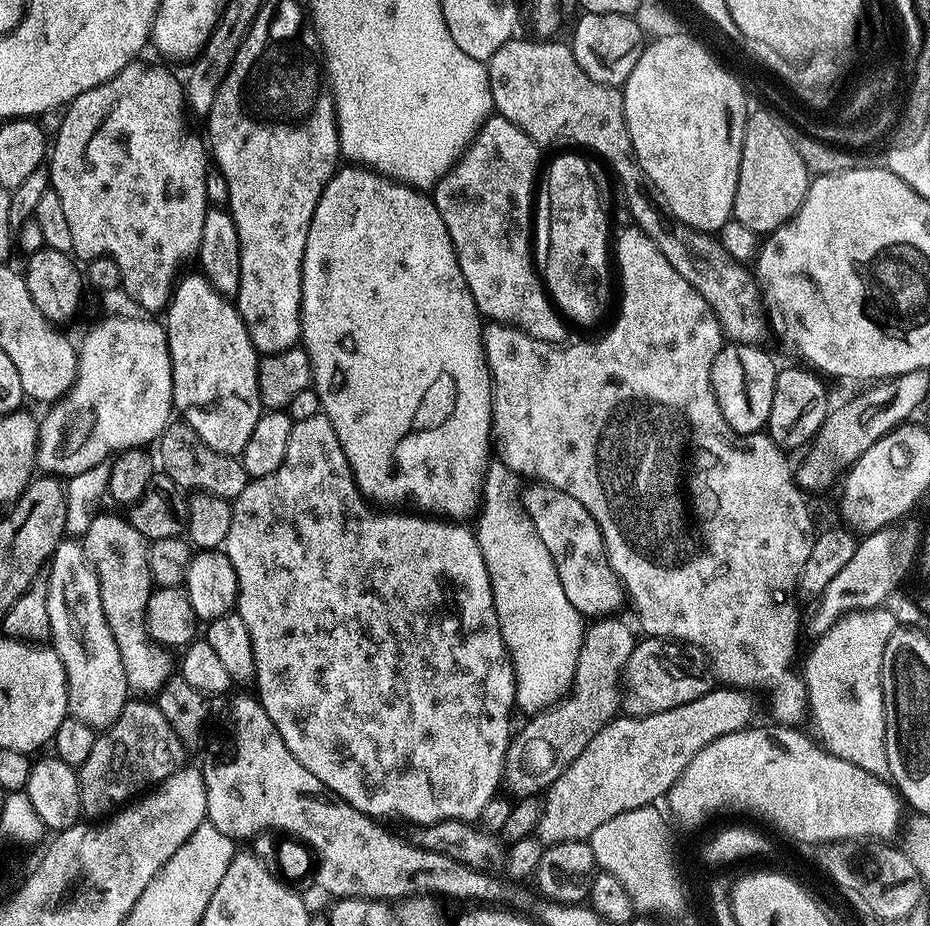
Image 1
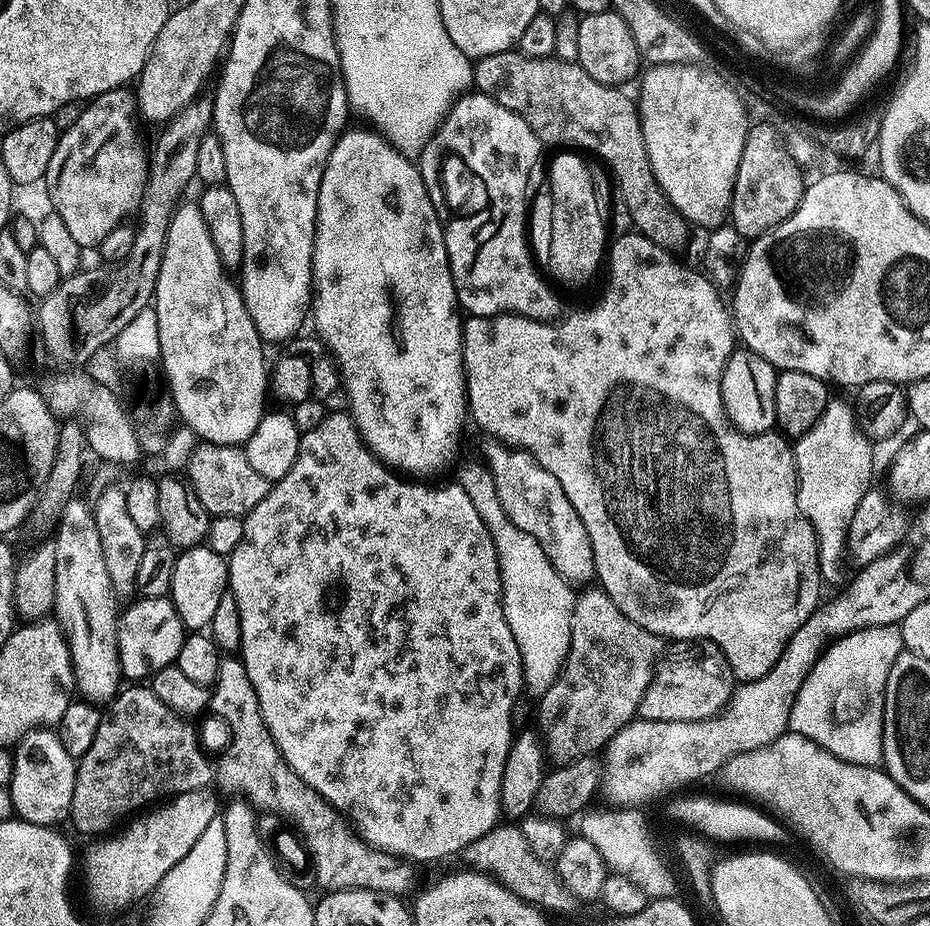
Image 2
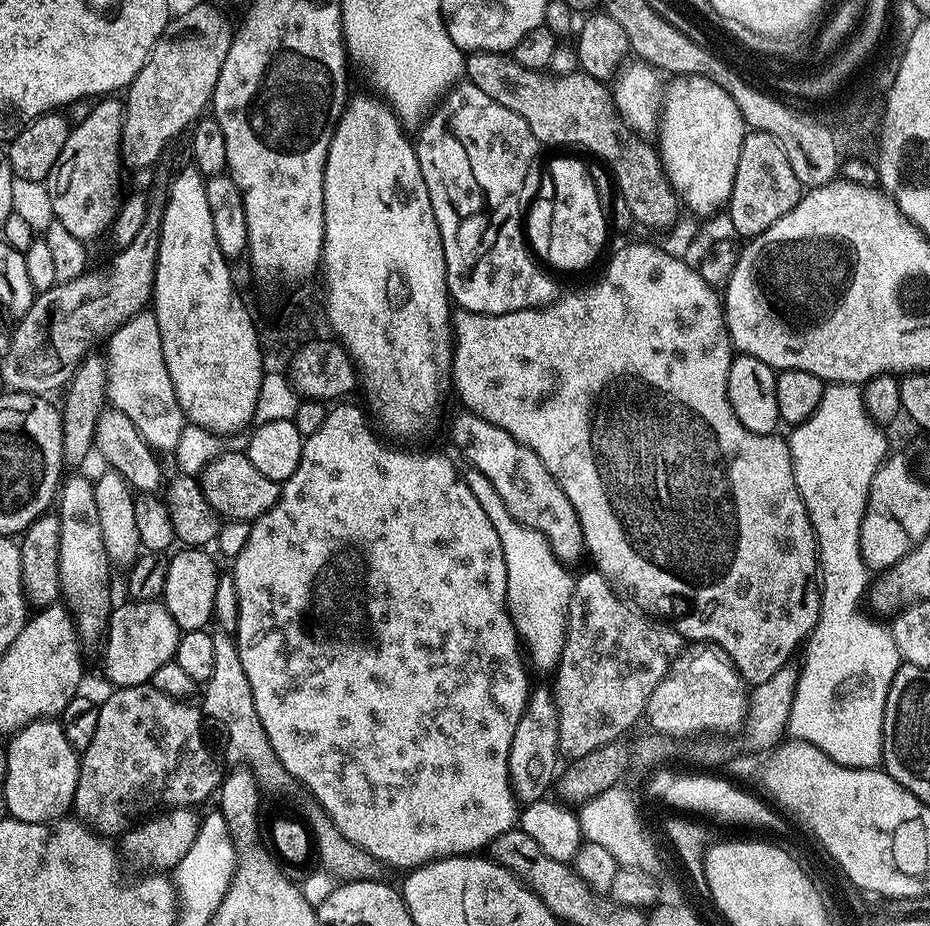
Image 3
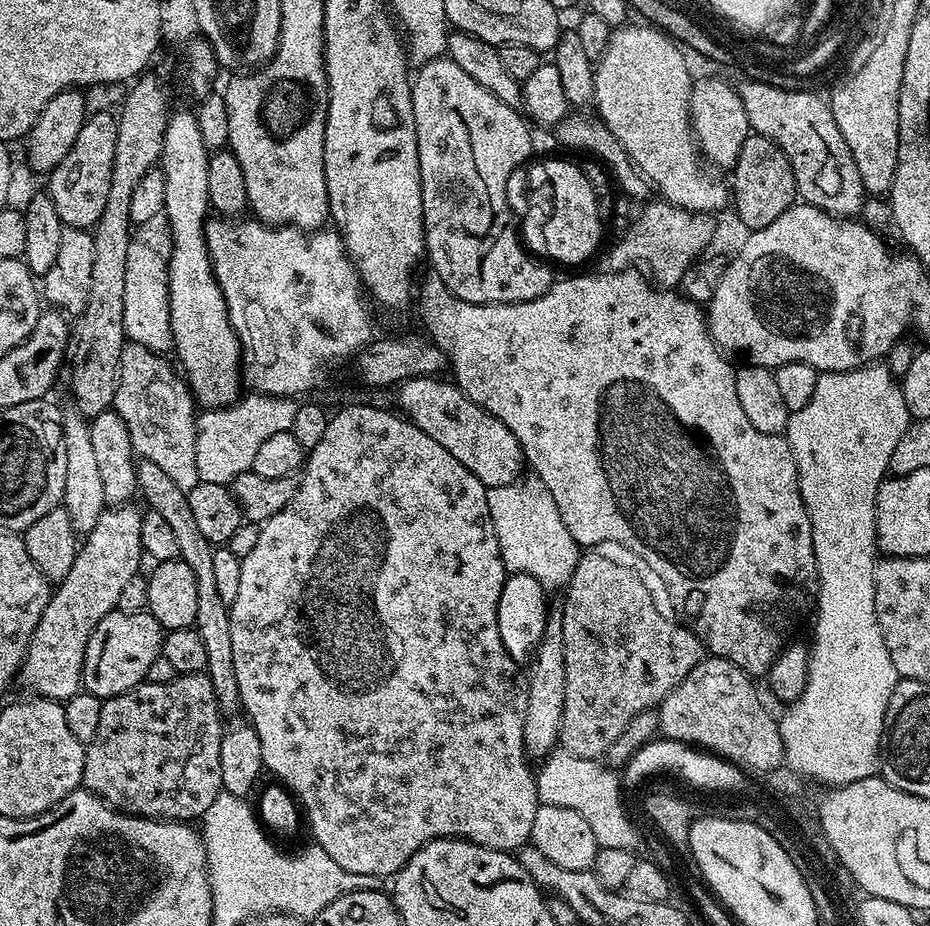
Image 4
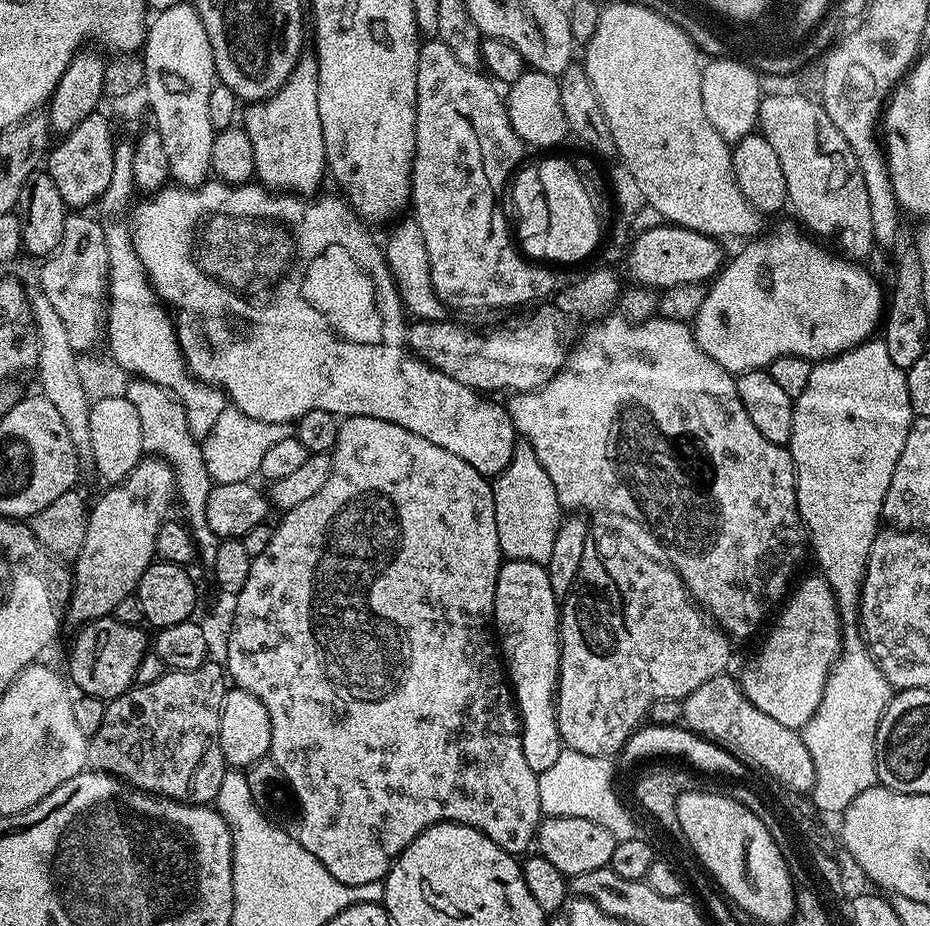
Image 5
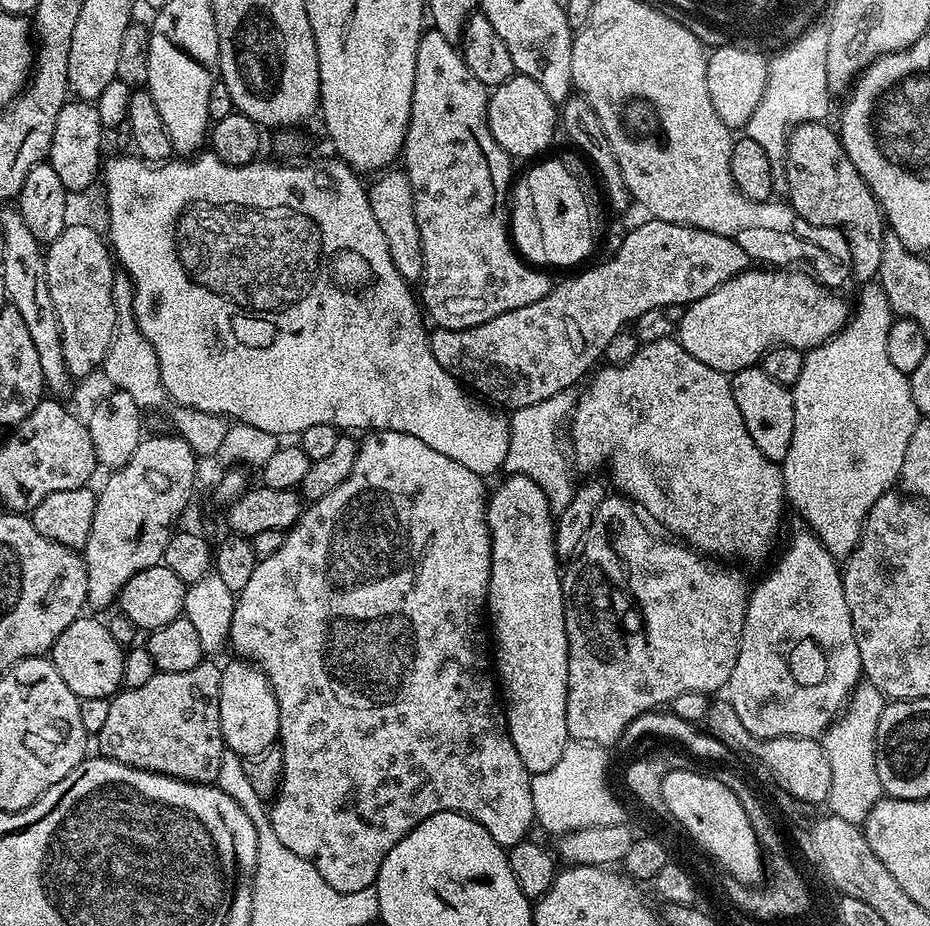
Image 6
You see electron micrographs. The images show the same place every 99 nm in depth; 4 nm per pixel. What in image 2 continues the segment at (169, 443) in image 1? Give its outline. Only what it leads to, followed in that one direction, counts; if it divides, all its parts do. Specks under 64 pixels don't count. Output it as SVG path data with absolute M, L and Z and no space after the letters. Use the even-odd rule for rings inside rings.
M197 443L186 457L187 472L187 483L212 518L247 516L254 506L258 506L258 502L262 502L262 498L266 498L270 487L270 481L250 467L243 447L234 444Z

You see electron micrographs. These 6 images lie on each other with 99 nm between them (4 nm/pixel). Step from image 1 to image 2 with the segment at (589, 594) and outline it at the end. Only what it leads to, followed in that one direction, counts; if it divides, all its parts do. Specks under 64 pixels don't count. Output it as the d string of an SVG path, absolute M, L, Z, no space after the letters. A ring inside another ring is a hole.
M492 442L489 445L486 463L494 478L498 502L502 502L502 510L506 510L510 522L514 522L518 530L526 530L526 534L533 536L538 546L542 546L550 566L554 566L554 570L563 580L567 580L573 586L591 585L588 583L596 580L596 567L592 557L590 534L586 534L586 526L582 526L582 518L578 518L578 510L574 510L574 502L566 498L566 490L562 490L562 482L558 482L558 478L554 478L550 470L537 464L528 452L513 450L499 442Z

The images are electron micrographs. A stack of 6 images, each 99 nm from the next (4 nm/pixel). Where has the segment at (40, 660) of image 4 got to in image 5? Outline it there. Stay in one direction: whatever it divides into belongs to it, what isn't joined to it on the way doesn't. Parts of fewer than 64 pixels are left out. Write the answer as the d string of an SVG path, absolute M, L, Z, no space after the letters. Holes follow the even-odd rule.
M159 458L141 459L134 470L124 480L105 487L105 492L91 505L86 526L86 538L82 538L82 550L74 561L74 579L72 581L72 598L68 601L66 616L69 621L77 620L83 626L89 620L102 620L111 617L122 598L135 593L142 574L154 562L156 556L156 539L158 530L169 519L168 512L174 508L176 494L176 475L172 467Z

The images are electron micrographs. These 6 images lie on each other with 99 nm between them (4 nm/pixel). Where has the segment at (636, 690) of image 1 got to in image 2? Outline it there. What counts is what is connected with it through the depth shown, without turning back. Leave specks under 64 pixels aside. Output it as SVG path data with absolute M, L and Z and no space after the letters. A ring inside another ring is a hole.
M701 640L693 652L684 652L673 660L661 659L652 680L642 694L638 713L641 720L654 722L694 722L715 716L732 696L734 677L722 650L714 642Z

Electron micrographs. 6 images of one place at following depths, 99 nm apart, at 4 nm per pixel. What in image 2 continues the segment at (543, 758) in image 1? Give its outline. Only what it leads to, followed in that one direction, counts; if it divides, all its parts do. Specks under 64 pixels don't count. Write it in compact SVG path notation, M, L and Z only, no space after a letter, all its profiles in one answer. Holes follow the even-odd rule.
M592 590L576 596L570 650L564 659L564 669L554 686L538 700L538 732L547 759L556 766L599 753L618 730L637 719L642 694L646 694L646 686L661 655L661 637L638 626L638 622L630 622L603 590L588 591Z

